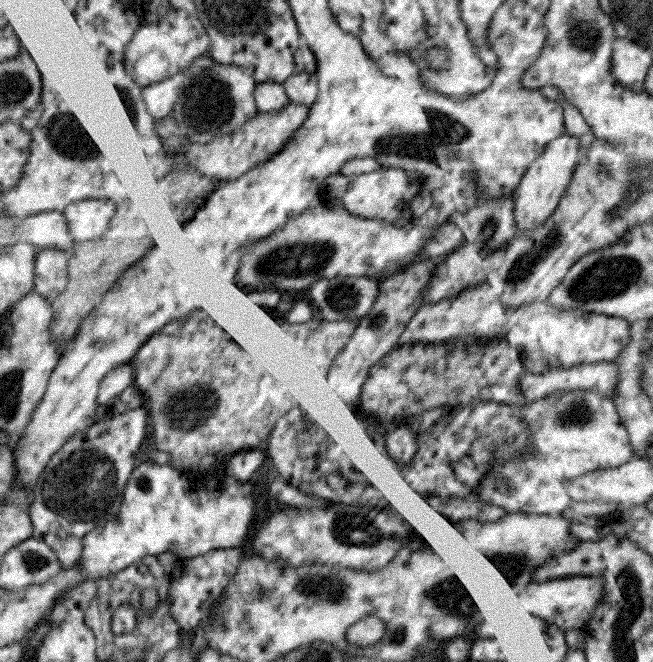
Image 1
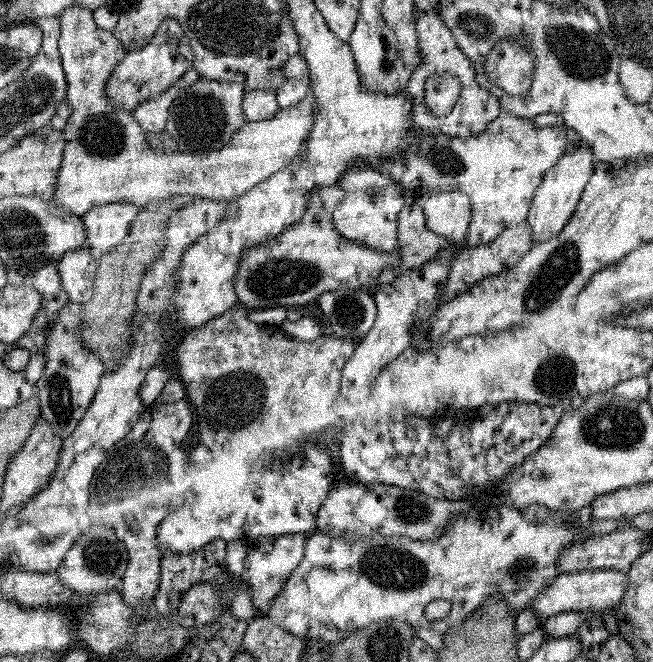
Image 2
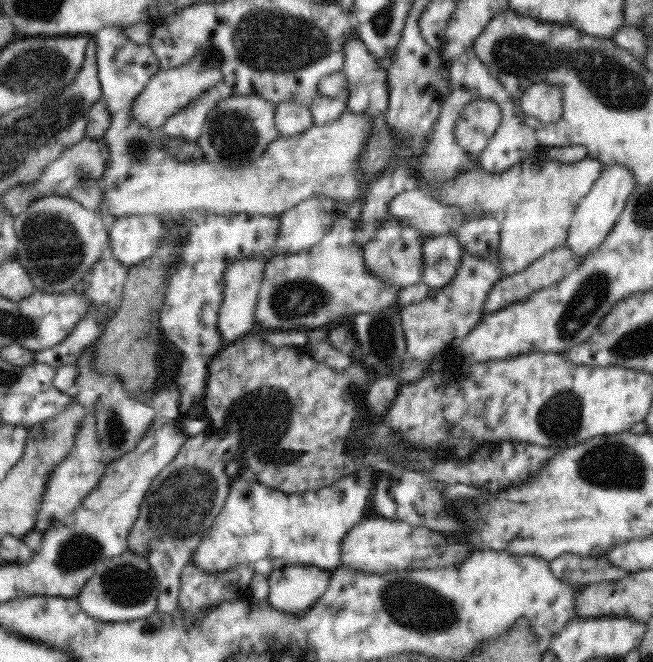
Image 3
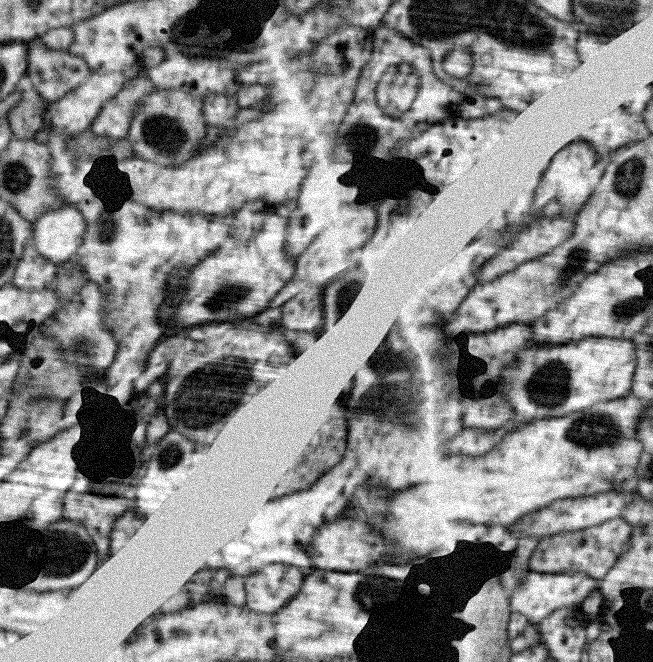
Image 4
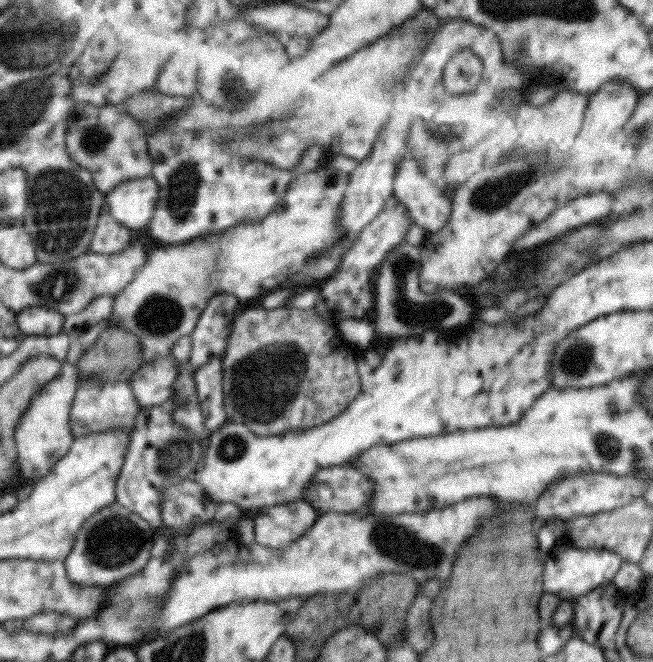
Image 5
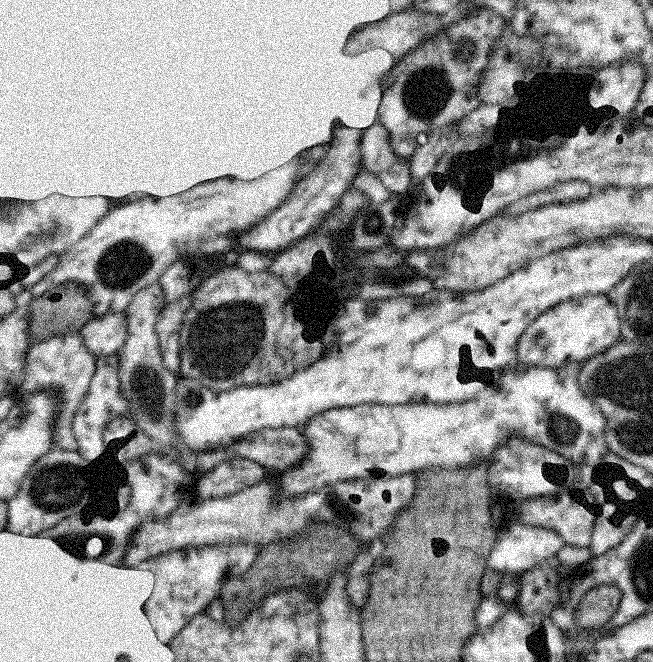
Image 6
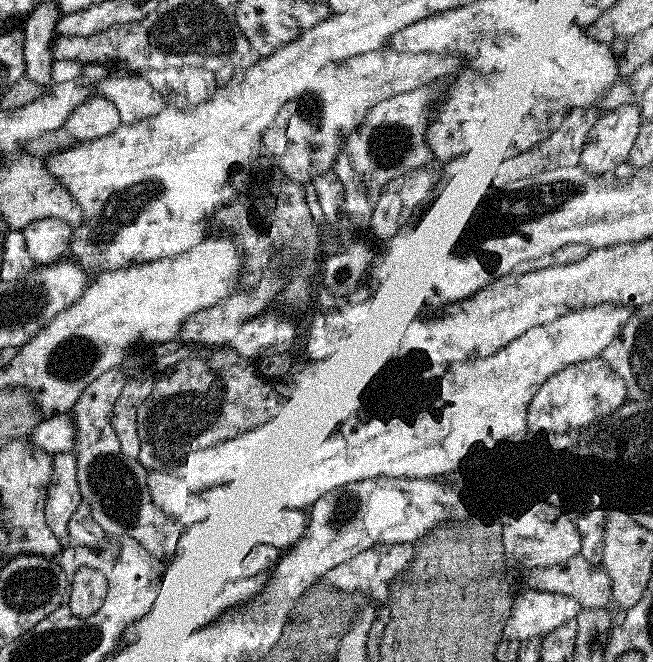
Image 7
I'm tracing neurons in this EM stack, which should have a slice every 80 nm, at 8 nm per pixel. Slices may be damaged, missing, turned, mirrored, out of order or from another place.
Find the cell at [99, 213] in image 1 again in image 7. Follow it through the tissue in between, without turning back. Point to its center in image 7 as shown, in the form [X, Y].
[48, 239]

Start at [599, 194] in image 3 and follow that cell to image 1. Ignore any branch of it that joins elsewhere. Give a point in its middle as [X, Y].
[536, 201]

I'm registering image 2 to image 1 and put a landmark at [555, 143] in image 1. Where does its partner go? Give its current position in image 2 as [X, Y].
[559, 170]

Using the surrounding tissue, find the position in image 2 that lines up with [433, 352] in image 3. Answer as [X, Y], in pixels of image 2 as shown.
[407, 326]

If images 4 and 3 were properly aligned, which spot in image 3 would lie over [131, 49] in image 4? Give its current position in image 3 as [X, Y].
[203, 48]

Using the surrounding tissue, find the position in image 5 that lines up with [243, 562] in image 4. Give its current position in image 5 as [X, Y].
[254, 504]

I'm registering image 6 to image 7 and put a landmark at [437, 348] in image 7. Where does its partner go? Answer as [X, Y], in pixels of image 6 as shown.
[437, 276]

